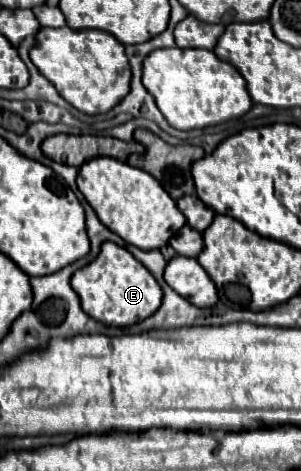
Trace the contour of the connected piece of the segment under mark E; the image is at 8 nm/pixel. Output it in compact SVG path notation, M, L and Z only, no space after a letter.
M103 242L99 256L71 276L71 286L81 298L85 314L107 326L129 326L145 320L161 306L163 296L151 272L115 242Z

